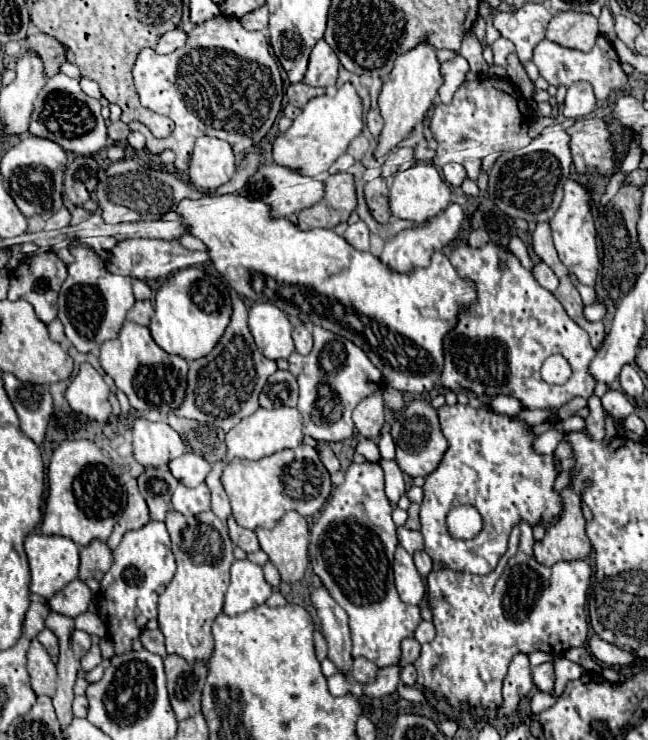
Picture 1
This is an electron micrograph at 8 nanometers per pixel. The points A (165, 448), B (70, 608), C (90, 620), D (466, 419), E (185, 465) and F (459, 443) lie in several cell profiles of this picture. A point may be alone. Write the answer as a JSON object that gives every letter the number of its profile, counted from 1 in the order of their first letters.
{"A":1,"B":2,"C":3,"D":4,"E":5,"F":4}

